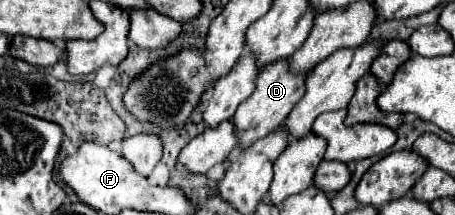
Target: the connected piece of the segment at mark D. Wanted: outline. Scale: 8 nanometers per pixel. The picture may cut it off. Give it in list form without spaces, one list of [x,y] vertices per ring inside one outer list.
[[[275,61],[273,65],[265,67],[255,81],[255,91],[237,107],[237,113],[233,115],[233,125],[235,125],[235,137],[237,137],[237,149],[245,151],[249,145],[253,145],[255,141],[263,139],[265,135],[269,135],[271,131],[275,131],[277,127],[281,127],[285,121],[285,117],[291,113],[293,105],[303,97],[305,93],[305,79],[307,75],[295,75],[289,73],[289,63],[283,61]]]

